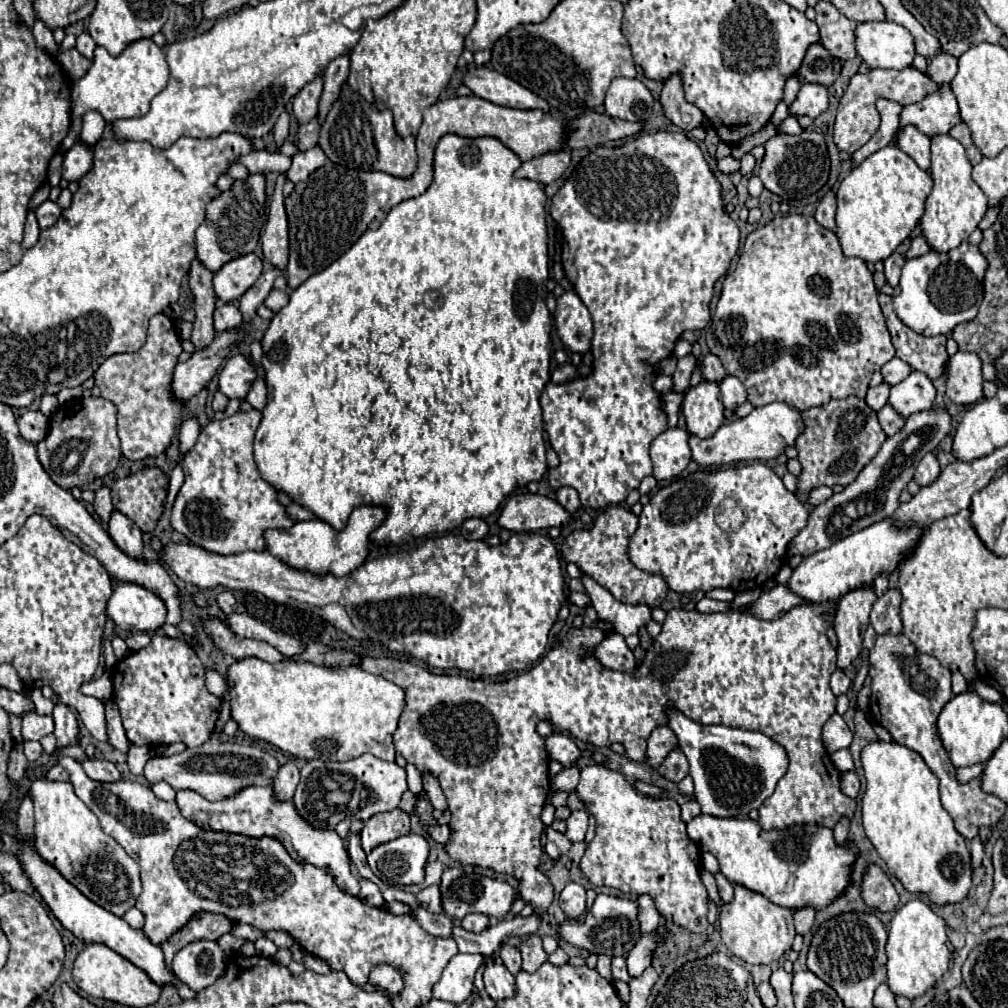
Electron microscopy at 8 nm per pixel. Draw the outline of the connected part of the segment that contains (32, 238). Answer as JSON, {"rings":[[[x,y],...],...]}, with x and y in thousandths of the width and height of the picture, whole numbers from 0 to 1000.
{"rings":[[[28,209],[26,231],[24,231],[24,239],[22,239],[22,245],[24,245],[24,247],[30,247],[30,245],[32,245],[32,243],[38,239],[38,233],[40,233],[40,225],[38,225],[36,213],[34,213],[34,209]]]}

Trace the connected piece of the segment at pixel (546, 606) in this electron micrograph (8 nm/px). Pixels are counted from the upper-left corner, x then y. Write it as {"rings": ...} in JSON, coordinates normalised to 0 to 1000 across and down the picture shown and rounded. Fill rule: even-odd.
{"rings":[[[510,529],[502,539],[492,543],[486,543],[482,537],[462,537],[456,531],[431,533],[411,547],[399,547],[361,559],[343,572],[313,572],[306,566],[296,566],[282,561],[266,547],[216,551],[181,537],[169,537],[157,547],[157,553],[167,559],[167,563],[181,576],[190,578],[196,584],[220,580],[224,584],[260,588],[270,596],[317,610],[351,634],[367,634],[385,642],[387,646],[407,648],[429,662],[460,664],[474,672],[520,666],[532,658],[540,650],[544,626],[550,620],[556,602],[562,598],[554,547],[544,533],[534,529]]]}

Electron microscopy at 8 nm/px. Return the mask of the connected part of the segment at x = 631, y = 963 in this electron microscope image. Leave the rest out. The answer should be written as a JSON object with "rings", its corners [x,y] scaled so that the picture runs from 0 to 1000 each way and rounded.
{"rings":[[[651,924],[647,928],[637,928],[633,932],[633,936],[629,938],[629,941],[623,945],[621,957],[623,957],[625,971],[635,969],[639,965],[639,961],[645,957],[647,941],[651,941],[651,938],[653,938],[653,930],[661,930],[661,926],[657,924],[657,928],[655,928],[655,924]]]}

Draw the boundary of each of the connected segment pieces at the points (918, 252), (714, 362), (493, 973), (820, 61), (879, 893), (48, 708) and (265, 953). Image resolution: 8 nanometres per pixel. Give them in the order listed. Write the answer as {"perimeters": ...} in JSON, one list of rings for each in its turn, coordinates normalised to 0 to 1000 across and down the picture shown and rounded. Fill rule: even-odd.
{"perimeters":[[[[911,233],[911,235],[907,235],[907,237],[905,237],[905,241],[903,241],[903,247],[899,249],[899,257],[915,255],[915,253],[917,253],[917,251],[921,251],[921,249],[923,249],[923,245],[921,245],[919,237],[917,237],[915,233]]],[[[702,350],[696,358],[694,358],[694,368],[696,368],[696,376],[700,378],[708,378],[708,380],[714,380],[722,370],[720,366],[716,364],[714,356],[706,350]]],[[[490,955],[490,957],[482,959],[480,977],[482,977],[482,985],[490,993],[510,989],[510,985],[512,985],[512,969],[496,955]]],[[[808,43],[802,47],[792,72],[802,82],[813,82],[821,86],[833,74],[833,66],[835,63],[829,57],[825,57],[813,43]]],[[[863,858],[859,866],[855,876],[855,890],[859,898],[871,904],[887,904],[891,898],[891,886],[887,878],[871,858]]],[[[39,684],[31,685],[30,689],[35,699],[36,706],[39,709],[52,709],[54,694],[45,692]]],[[[262,930],[254,932],[254,945],[256,945],[256,947],[268,951],[268,949],[274,947],[274,943],[276,943],[276,939],[274,939],[268,932],[262,932]]]]}

